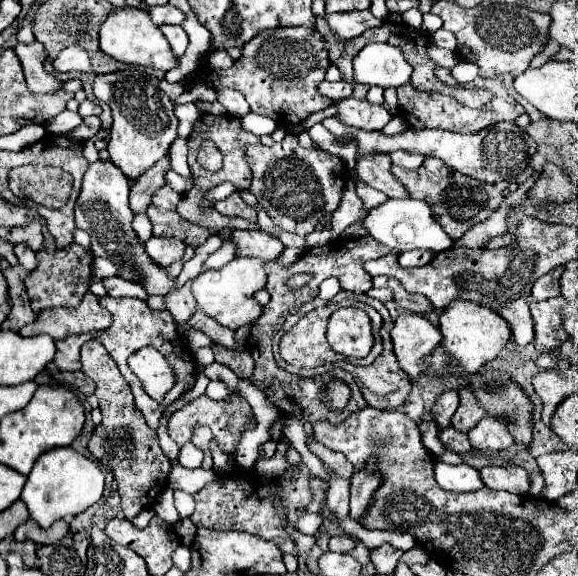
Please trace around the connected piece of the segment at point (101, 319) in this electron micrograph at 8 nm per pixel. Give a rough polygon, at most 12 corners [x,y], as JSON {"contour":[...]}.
{"contour":[[92,292],[76,308],[48,308],[22,336],[100,332],[112,318]]}

